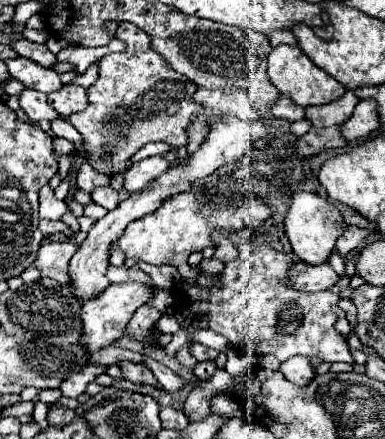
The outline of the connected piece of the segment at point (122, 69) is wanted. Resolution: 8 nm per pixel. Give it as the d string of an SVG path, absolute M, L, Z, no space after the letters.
M121 23L117 36L127 42L126 49L101 59L99 79L87 89L87 109L69 117L69 123L83 135L87 163L109 177L123 173L129 159L151 141L165 141L171 147L187 145L185 129L191 123L191 115L201 109L191 99L197 85L173 71L149 47L149 37L139 27Z

